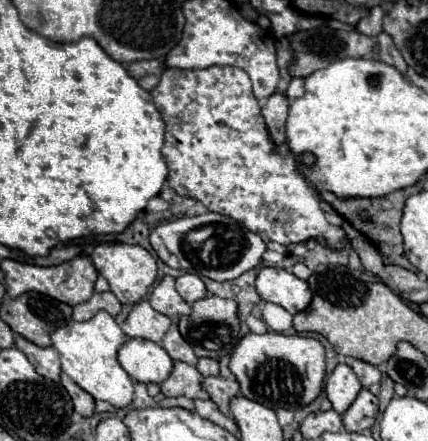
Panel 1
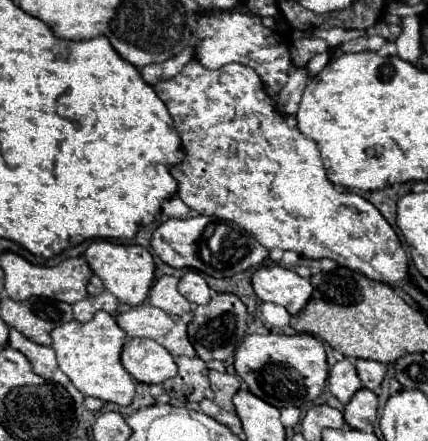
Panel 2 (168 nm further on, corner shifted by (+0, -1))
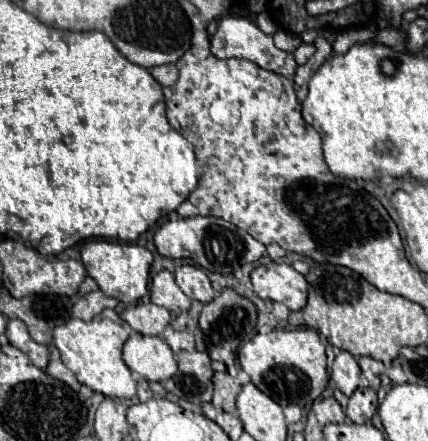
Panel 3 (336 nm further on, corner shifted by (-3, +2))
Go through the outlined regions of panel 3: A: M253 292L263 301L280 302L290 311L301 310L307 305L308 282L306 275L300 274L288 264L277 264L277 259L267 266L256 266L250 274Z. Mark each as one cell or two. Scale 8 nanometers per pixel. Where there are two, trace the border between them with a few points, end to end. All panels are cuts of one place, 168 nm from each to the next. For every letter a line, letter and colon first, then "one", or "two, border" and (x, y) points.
A: one

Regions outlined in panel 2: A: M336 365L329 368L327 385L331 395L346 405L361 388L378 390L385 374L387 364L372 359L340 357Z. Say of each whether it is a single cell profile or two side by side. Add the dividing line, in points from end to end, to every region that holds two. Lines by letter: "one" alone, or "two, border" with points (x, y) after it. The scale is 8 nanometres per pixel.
A: two, border (351, 358), (351, 364), (355, 368), (363, 387)

